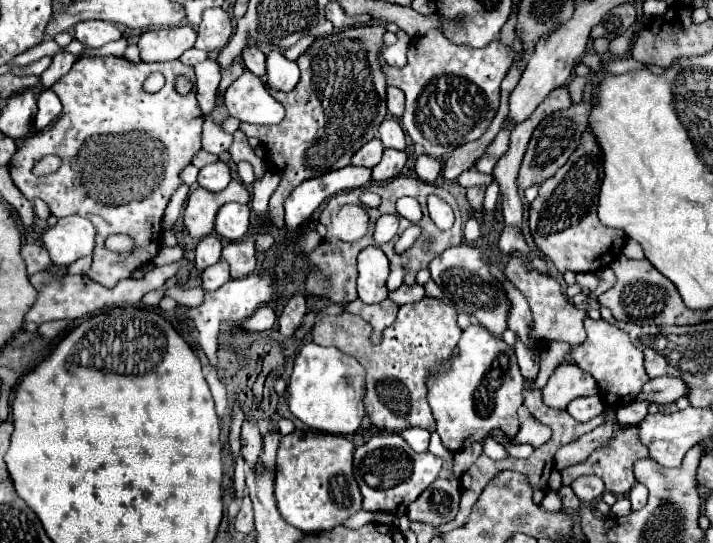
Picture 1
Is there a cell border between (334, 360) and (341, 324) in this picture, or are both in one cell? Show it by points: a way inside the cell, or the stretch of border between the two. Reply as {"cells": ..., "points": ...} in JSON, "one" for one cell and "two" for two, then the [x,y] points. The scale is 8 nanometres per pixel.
{"cells":"two","points":[[310,340],[318,345],[334,346],[341,352],[346,353],[346,355],[355,357],[365,367],[365,415]]}

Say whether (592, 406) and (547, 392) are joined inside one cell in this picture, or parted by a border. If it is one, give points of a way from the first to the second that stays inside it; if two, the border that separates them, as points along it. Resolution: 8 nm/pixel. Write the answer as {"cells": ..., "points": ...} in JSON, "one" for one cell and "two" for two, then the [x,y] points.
{"cells":"two","points":[[566,410],[568,408],[568,405],[573,400],[576,400],[578,397],[587,397],[600,394]]}

